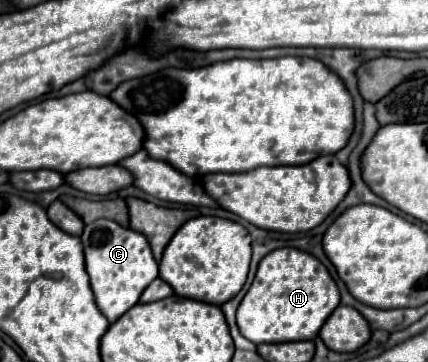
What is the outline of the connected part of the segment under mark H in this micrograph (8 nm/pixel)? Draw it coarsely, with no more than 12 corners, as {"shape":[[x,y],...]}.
{"shape":[[268,253],[236,319],[252,343],[312,341],[340,305],[328,269]]}

